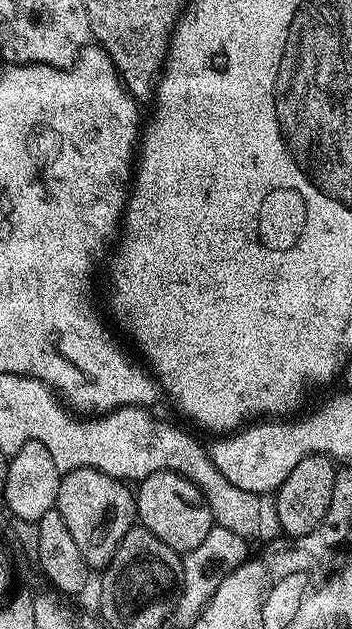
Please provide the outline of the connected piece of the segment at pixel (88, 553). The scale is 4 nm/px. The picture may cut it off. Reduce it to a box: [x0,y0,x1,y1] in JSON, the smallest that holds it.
[55,468,136,569]

